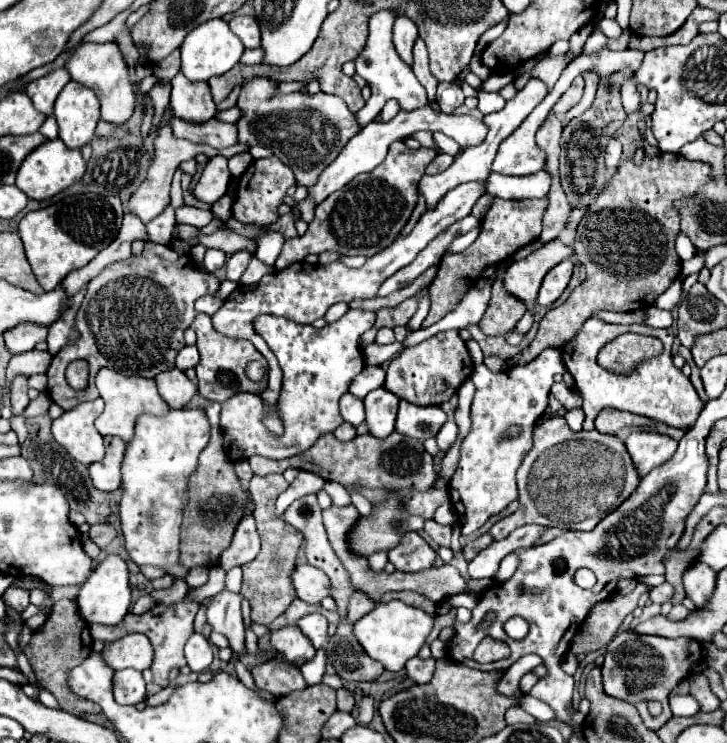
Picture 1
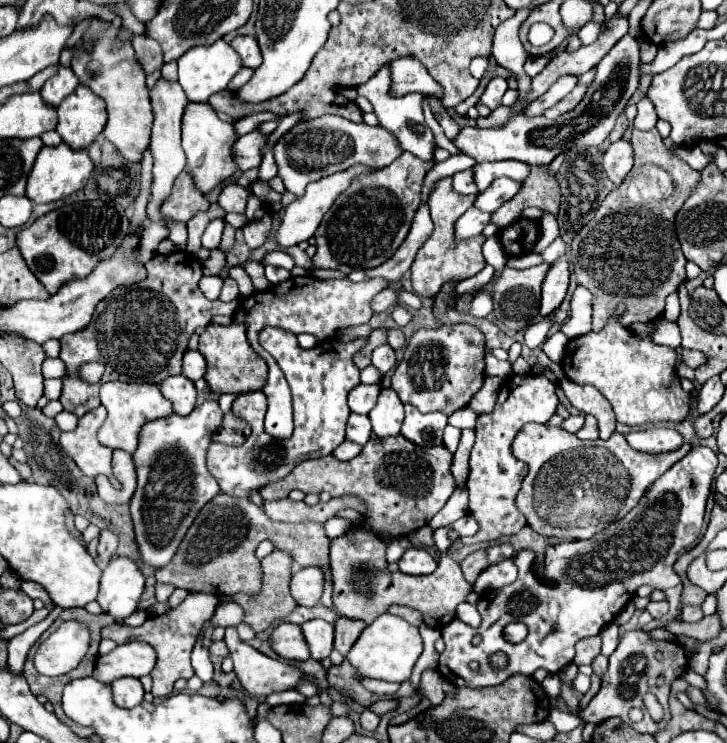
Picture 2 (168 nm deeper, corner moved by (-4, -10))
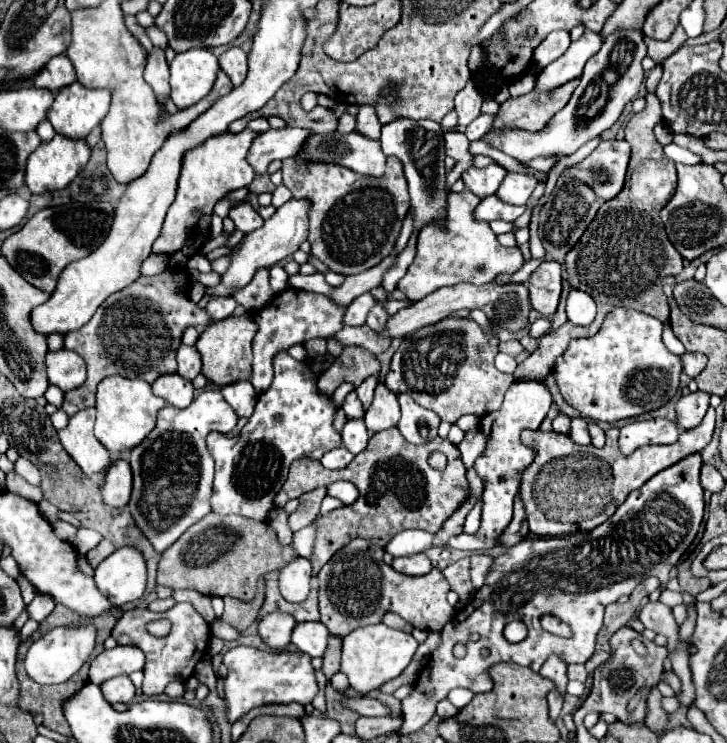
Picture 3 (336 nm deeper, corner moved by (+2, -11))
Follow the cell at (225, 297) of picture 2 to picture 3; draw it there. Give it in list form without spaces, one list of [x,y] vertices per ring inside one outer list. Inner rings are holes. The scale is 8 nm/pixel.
[[[212,297],[206,305],[206,311],[212,315],[214,321],[220,321],[220,319],[226,319],[230,317],[230,313],[236,309],[236,301],[232,297]]]

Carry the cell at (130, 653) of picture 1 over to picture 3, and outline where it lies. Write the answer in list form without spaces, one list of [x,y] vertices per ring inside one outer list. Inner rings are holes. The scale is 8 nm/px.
[[[116,645],[114,649],[102,651],[90,663],[90,683],[100,685],[116,675],[130,675],[134,671],[142,671],[144,667],[144,653],[138,647],[130,645]]]

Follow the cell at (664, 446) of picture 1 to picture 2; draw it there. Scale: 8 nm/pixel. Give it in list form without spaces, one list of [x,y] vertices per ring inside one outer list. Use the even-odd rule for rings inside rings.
[[[646,428],[646,430],[636,430],[626,434],[626,440],[632,448],[648,454],[662,454],[662,452],[672,452],[684,444],[682,436],[674,428]]]

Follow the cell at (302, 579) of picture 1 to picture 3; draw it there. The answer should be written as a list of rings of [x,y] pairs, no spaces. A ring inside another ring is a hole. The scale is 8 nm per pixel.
[[[296,557],[280,571],[280,593],[290,603],[300,603],[310,593],[312,565],[304,557]]]

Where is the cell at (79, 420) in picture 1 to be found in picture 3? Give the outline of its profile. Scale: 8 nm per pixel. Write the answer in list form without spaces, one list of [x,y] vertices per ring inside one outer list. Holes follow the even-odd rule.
[[[90,407],[72,415],[68,427],[58,431],[62,447],[88,477],[102,473],[110,465],[110,455],[106,447],[102,447],[98,439],[94,439],[92,433],[94,419],[96,419],[96,409]]]

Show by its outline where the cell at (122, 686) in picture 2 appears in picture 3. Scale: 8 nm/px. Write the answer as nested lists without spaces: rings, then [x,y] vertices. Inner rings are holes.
[[[112,677],[100,685],[102,695],[108,703],[130,703],[134,699],[134,685],[128,677]]]

